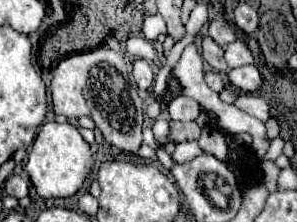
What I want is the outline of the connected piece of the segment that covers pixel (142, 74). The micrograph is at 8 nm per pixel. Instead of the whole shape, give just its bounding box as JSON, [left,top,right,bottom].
[132,60,154,90]

